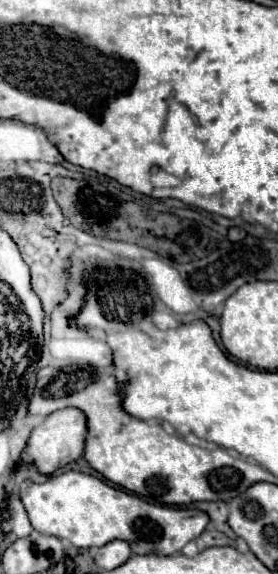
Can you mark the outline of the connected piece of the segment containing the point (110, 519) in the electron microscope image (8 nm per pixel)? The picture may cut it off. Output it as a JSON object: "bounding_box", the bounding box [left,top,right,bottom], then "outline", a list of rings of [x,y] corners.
{"bounding_box":[20,471,210,555],"outline":[[[78,471],[52,475],[46,483],[24,481],[20,501],[36,531],[68,539],[74,547],[82,549],[102,547],[108,541],[122,539],[128,541],[136,555],[174,555],[188,541],[200,537],[210,521],[204,511],[174,509],[140,499],[118,487],[110,487],[110,483],[98,477]]]}

